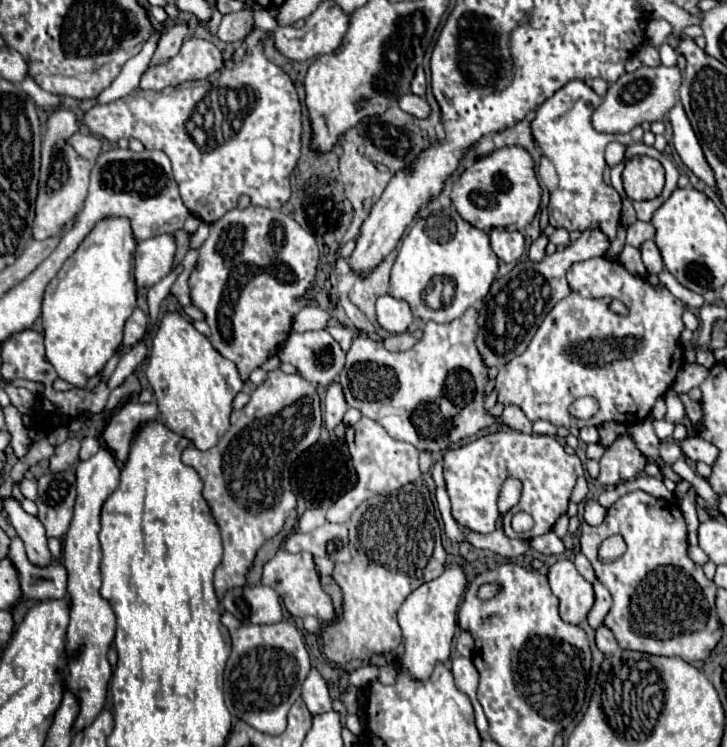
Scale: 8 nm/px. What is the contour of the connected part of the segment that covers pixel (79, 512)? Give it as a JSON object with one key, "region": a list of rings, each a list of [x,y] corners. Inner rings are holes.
{"region":[[[101,446],[101,450],[89,460],[81,460],[77,464],[77,502],[74,506],[73,522],[65,536],[63,546],[63,564],[69,574],[67,596],[71,600],[69,608],[69,628],[67,628],[67,668],[69,668],[69,690],[79,698],[79,716],[75,720],[75,730],[85,728],[95,720],[95,716],[103,710],[107,684],[111,678],[111,666],[107,662],[107,650],[115,636],[115,614],[103,596],[99,596],[101,584],[101,546],[99,546],[99,530],[101,530],[101,508],[103,502],[115,492],[119,486],[119,466],[111,450]]]}

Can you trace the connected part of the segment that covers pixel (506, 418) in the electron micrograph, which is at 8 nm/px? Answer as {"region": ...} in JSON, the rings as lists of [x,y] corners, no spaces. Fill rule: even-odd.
{"region":[[[505,406],[503,414],[501,414],[501,422],[503,422],[505,426],[509,426],[511,430],[517,430],[517,432],[523,432],[523,434],[533,434],[533,432],[531,432],[531,422],[527,420],[527,416],[523,414],[521,408]]]}

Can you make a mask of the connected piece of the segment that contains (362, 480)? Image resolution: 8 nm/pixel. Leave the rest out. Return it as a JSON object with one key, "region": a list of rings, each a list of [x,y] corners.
{"region":[[[361,418],[357,424],[347,426],[345,432],[345,442],[349,446],[349,454],[351,454],[351,464],[357,472],[357,484],[343,494],[329,510],[327,510],[327,520],[329,522],[337,522],[337,524],[345,524],[353,510],[363,502],[369,500],[371,496],[377,494],[389,494],[401,486],[407,486],[415,480],[421,478],[421,470],[419,470],[419,450],[413,444],[401,442],[391,438],[383,426],[375,424],[375,420],[369,418]]]}

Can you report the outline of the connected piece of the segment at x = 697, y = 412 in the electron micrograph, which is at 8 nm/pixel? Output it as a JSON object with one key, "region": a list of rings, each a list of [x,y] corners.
{"region":[[[679,394],[679,398],[681,398],[683,406],[685,406],[687,418],[689,418],[693,424],[697,424],[697,422],[701,420],[701,408],[699,408],[699,402],[697,402],[697,400],[691,400],[689,394]]]}

